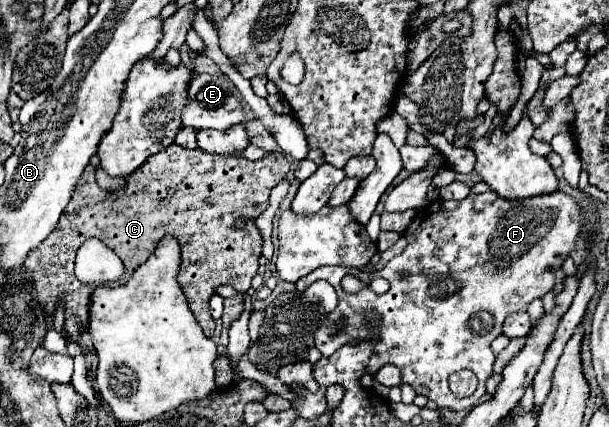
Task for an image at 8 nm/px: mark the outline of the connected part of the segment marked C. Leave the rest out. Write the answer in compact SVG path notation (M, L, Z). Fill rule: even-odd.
M172 144L164 148L164 152L150 156L132 176L126 176L122 188L108 192L98 188L94 166L88 166L56 230L24 260L26 268L34 272L40 304L54 316L56 304L64 302L64 328L70 332L70 340L80 344L86 334L80 332L80 326L88 324L88 302L96 286L84 284L74 276L76 250L88 238L100 238L124 262L124 274L114 282L114 286L118 286L126 284L132 272L148 260L164 234L172 234L182 244L180 286L204 334L212 336L216 324L210 316L208 300L222 284L230 284L238 292L248 292L252 278L258 274L262 250L262 236L254 220L268 208L270 190L286 178L288 170L288 158L276 152L252 162L242 156L216 156L200 148L190 150ZM238 218L244 220L242 228L234 226Z

